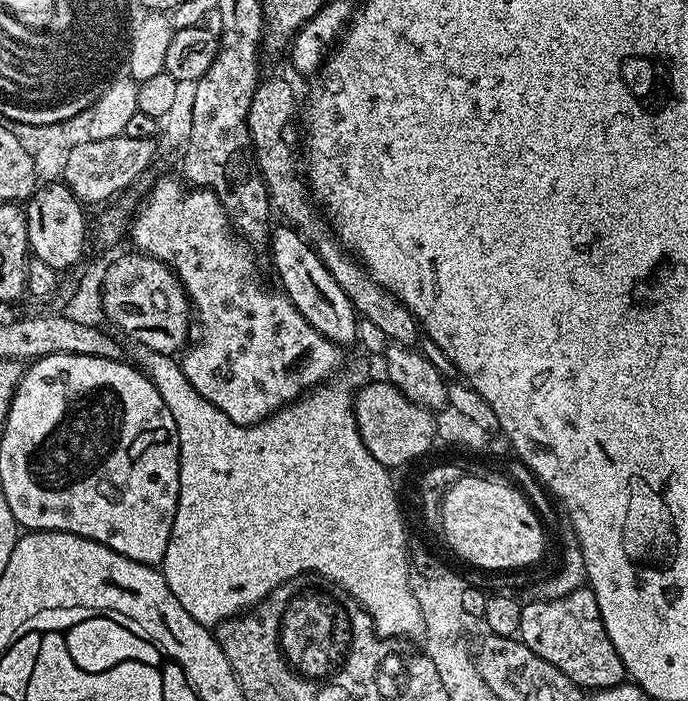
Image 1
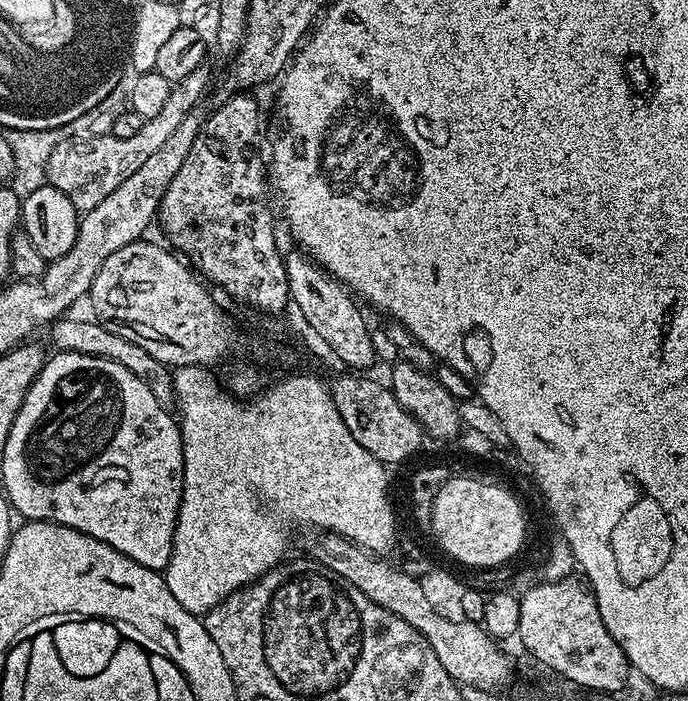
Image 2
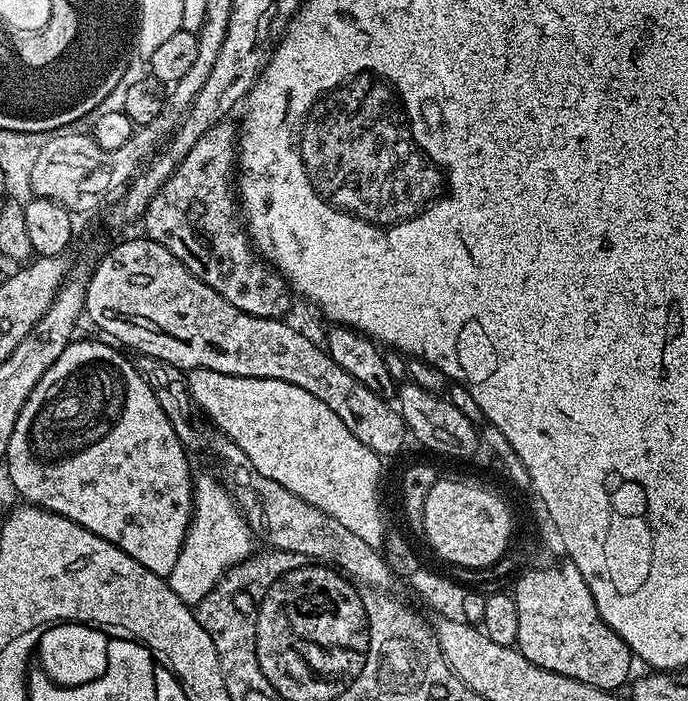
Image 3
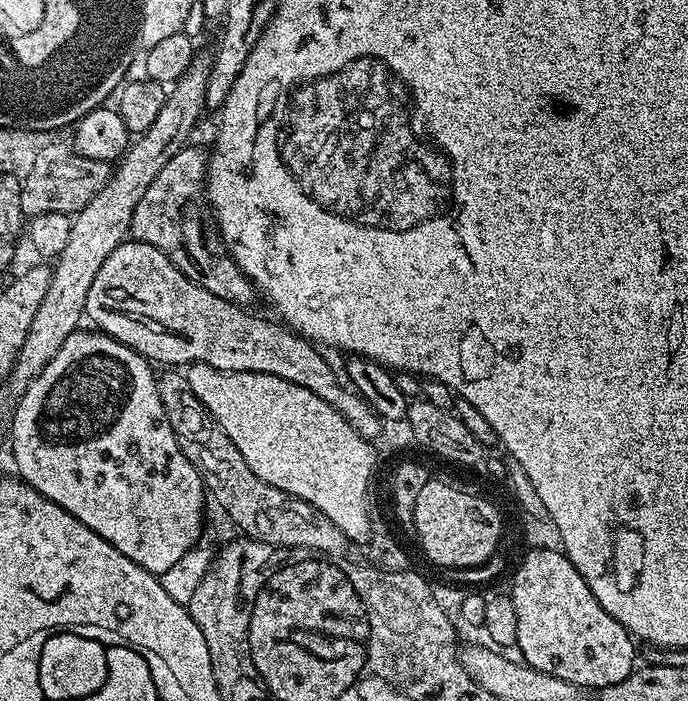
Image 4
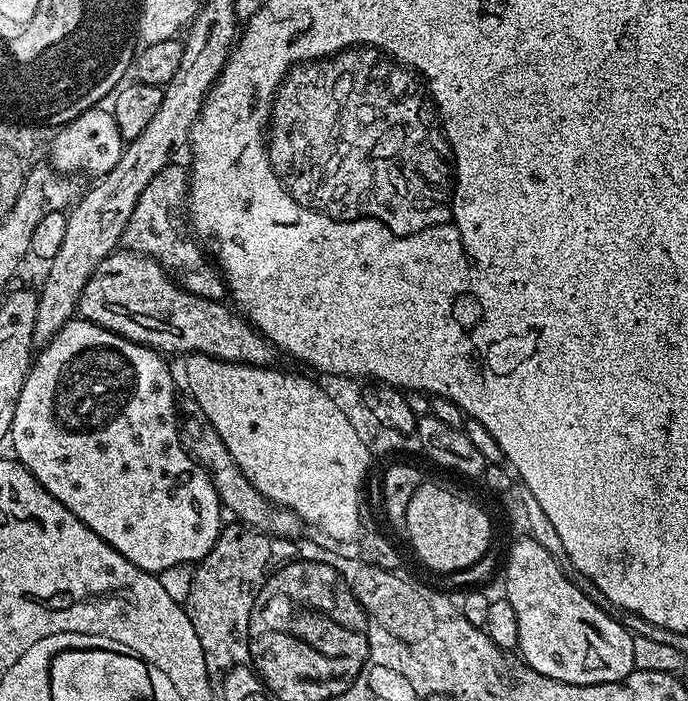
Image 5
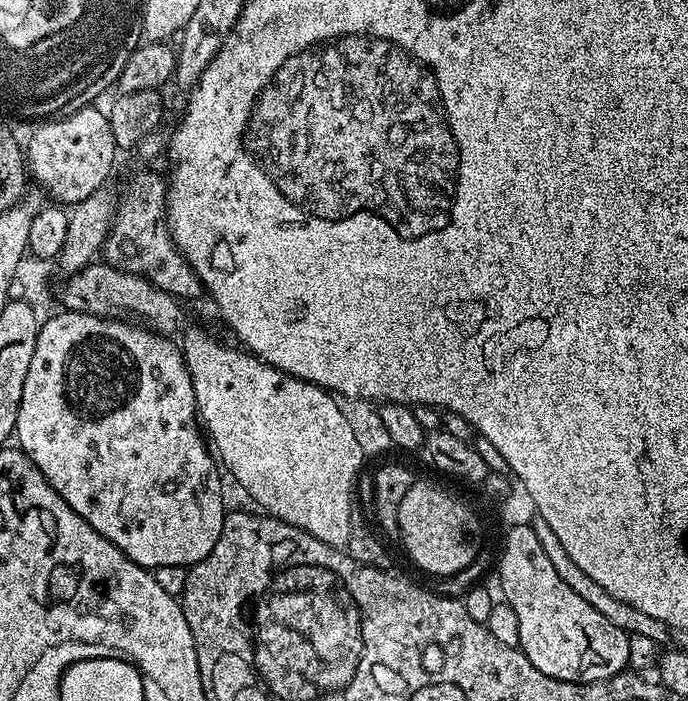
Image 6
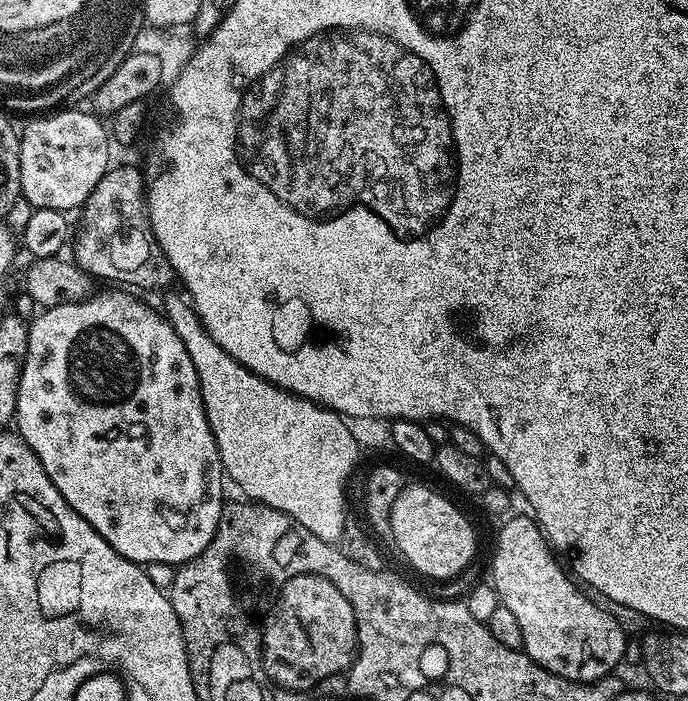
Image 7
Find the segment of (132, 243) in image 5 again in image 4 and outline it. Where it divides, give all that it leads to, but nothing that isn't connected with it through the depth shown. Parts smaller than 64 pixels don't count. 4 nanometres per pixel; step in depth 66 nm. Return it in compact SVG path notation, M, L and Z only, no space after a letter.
M186 146L166 166L162 166L158 178L150 182L150 190L142 194L142 202L132 215L130 236L133 240L141 240L166 254L190 282L202 286L202 290L210 290L210 294L218 294L218 298L226 298L226 302L234 302L241 306L251 305L258 293L252 281L234 262L228 247L219 231L208 233L210 224L210 208L206 203L206 181L208 178L208 156L200 153L193 146Z

